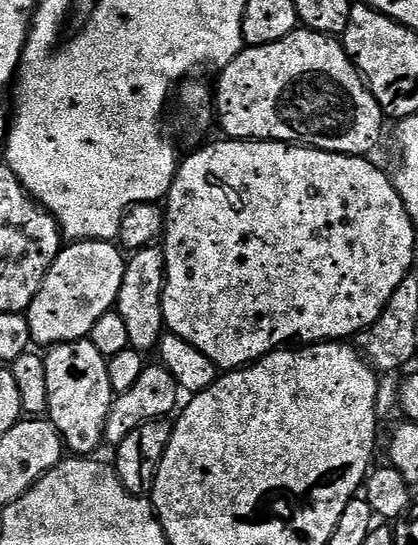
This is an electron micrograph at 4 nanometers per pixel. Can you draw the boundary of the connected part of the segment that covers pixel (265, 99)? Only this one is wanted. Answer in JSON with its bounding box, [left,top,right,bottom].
[216,28,384,156]

